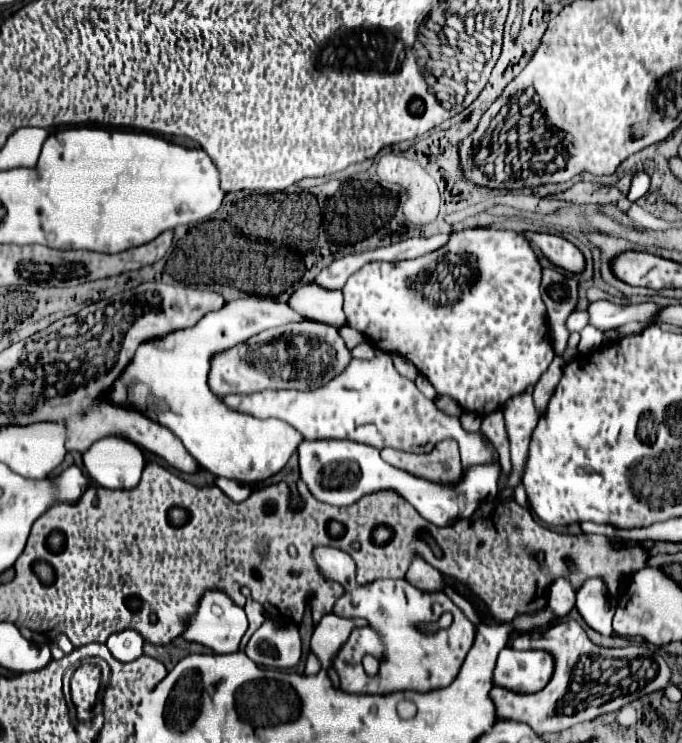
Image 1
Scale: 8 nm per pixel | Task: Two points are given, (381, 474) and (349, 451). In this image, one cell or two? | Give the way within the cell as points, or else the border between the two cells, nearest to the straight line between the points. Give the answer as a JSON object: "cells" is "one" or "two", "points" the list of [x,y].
{"cells":"one","points":[[383,473]]}

